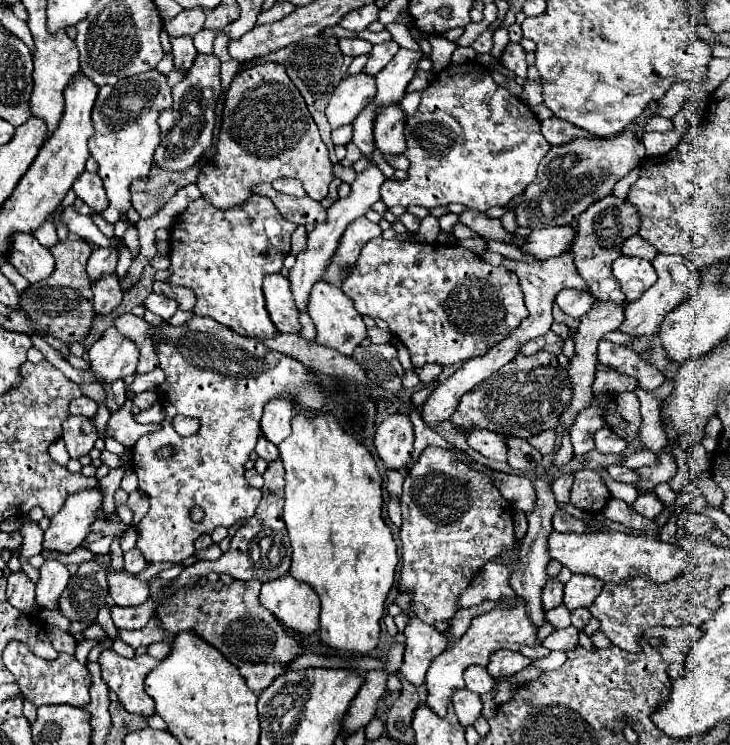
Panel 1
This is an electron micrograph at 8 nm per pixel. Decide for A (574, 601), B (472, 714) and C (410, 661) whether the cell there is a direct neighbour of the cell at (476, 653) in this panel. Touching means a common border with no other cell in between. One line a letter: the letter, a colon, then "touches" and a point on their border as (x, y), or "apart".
A: apart
B: touches (454, 693)
C: touches (434, 659)

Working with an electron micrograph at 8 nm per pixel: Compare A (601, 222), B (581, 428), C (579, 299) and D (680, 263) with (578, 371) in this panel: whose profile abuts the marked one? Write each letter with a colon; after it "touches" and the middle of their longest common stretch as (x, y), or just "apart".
A: touches (611, 300)
B: touches (579, 412)
C: touches (589, 310)
D: touches (624, 316)

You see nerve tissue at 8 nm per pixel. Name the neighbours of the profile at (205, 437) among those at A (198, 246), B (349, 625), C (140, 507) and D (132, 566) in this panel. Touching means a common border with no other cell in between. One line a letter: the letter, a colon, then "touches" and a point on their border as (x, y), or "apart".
A: touches (225, 326)
B: touches (308, 413)
C: touches (147, 510)
D: touches (142, 555)

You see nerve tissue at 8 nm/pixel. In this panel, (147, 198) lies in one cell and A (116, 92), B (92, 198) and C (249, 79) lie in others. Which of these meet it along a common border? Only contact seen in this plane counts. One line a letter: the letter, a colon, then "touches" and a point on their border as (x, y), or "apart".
A: touches (135, 180)
B: apart
C: touches (203, 168)

